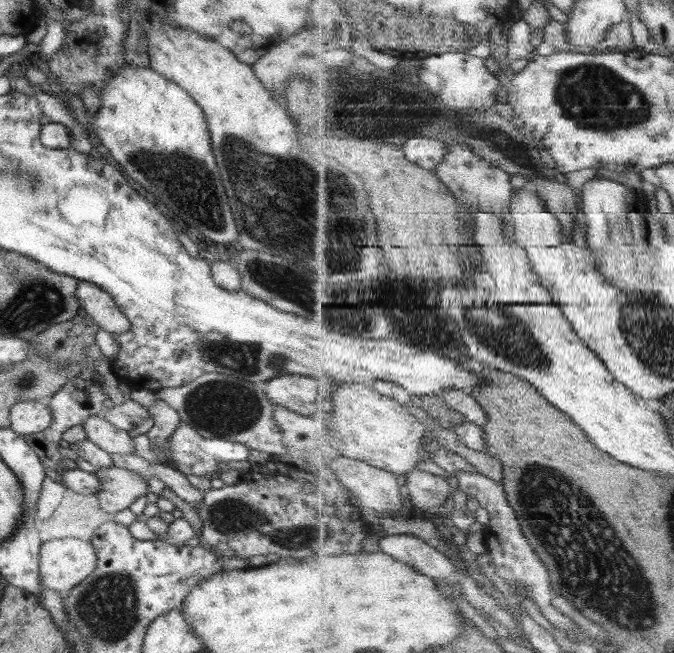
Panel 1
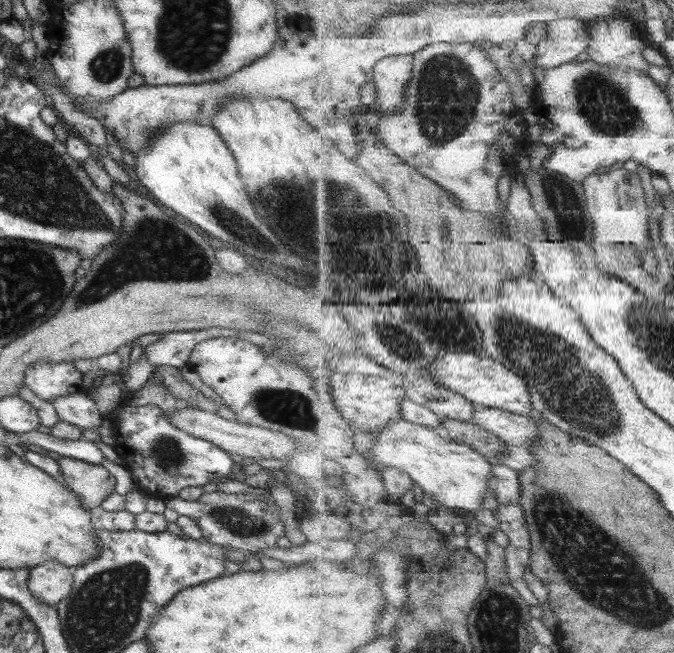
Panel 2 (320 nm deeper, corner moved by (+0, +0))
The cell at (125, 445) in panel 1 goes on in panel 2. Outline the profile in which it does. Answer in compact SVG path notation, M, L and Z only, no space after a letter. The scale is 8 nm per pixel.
M87 393L66 394L52 400L59 421L76 426L79 430L91 430L101 424L101 415Z

